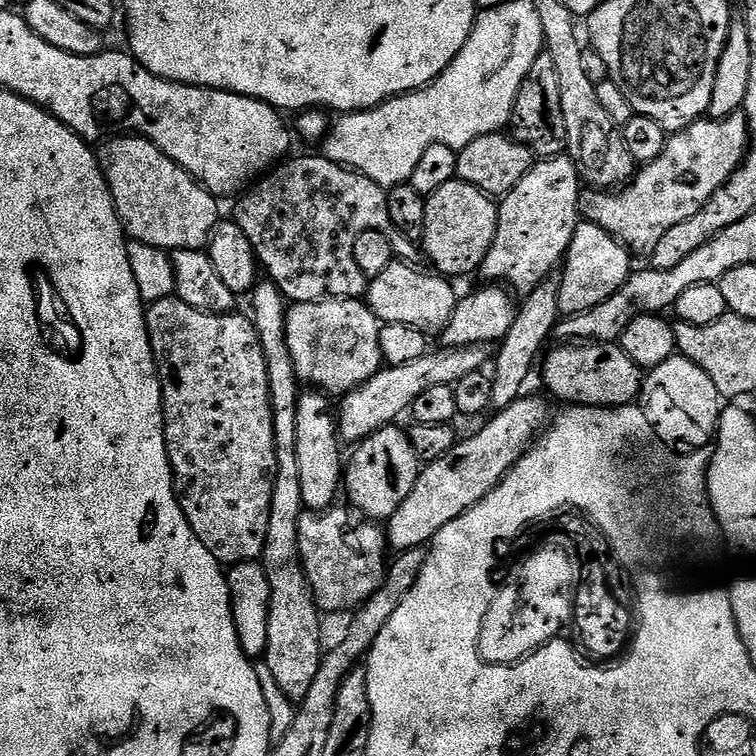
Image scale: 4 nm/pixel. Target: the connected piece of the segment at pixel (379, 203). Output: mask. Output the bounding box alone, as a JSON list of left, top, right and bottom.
[232,154,422,303]

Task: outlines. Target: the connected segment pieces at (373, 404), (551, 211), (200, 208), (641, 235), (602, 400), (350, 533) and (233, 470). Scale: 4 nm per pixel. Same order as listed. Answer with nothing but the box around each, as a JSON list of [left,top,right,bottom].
[[338,344,494,442],[479,154,582,294],[100,134,222,250],[583,111,749,254],[542,342,642,408],[298,506,390,614],[144,294,276,566]]

